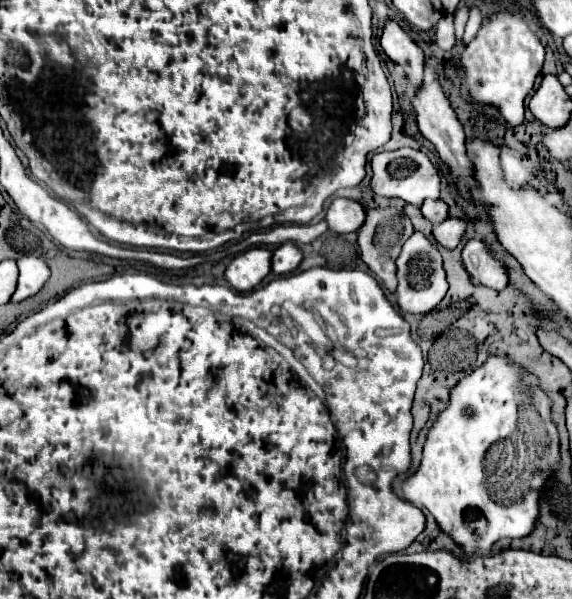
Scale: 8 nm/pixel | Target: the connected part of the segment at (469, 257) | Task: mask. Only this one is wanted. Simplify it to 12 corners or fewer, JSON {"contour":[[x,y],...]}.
{"contour":[[468,240],[461,256],[474,282],[492,290],[508,284],[506,268],[481,240]]}

